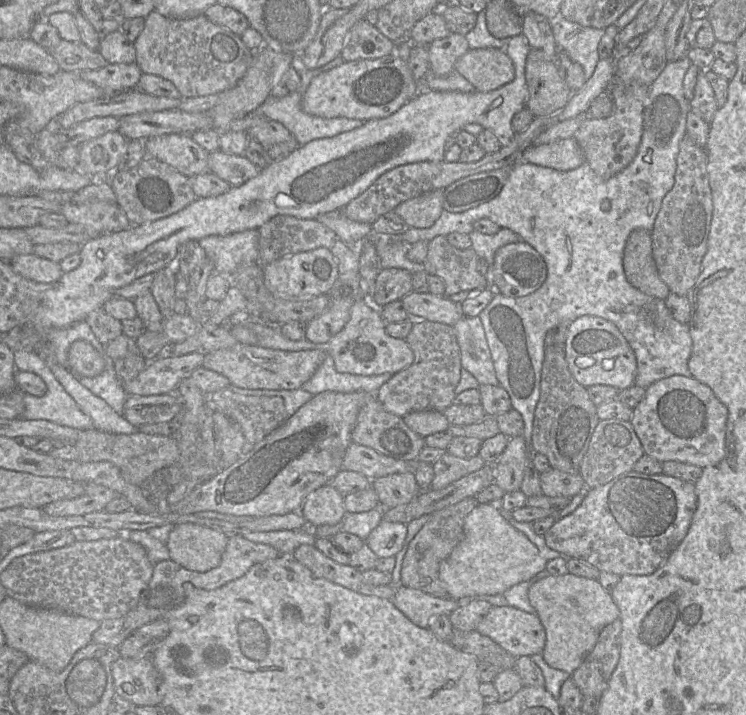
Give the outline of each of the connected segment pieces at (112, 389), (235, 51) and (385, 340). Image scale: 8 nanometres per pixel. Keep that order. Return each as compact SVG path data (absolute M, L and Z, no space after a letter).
M107 359L104 371L95 377L74 377L94 395L103 399L114 411L122 415L124 404L128 399L122 383L120 382L114 364Z
M154 10L145 17L144 28L133 45L136 50L136 64L141 72L169 80L179 90L182 98L207 96L231 89L245 75L254 59L254 51L244 44L241 36L214 24L204 15L169 18Z
M357 300L351 307L348 322L327 343L335 369L340 373L370 376L396 374L408 368L414 361L414 353L405 339L393 338L386 333L386 324L379 308L370 300Z

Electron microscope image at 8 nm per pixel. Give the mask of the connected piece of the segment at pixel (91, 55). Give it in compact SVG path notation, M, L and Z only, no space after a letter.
M61 39L57 46L46 50L54 57L61 71L92 71L109 64L99 50L91 50L81 41L69 42Z

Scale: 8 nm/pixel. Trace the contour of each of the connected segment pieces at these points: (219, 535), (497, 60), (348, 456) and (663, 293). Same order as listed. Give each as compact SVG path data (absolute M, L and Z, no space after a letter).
M187 522L175 525L166 545L172 561L191 571L207 572L220 564L227 543L223 532Z
M478 48L468 50L455 63L455 71L466 78L479 92L490 92L515 77L512 60L502 49Z
M351 443L343 456L341 469L363 474L370 480L396 473L414 472L421 461L397 460L374 449Z
M645 229L633 230L626 242L623 269L627 281L641 292L666 300L670 290L660 278L652 252L651 233Z

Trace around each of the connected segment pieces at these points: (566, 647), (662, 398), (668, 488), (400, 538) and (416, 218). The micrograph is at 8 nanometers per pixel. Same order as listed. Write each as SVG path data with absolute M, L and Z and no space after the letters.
M549 575L534 582L528 591L531 605L546 632L545 646L541 652L552 668L571 675L597 643L603 628L619 619L620 611L612 595L597 579L574 575Z
M673 375L648 386L630 420L646 455L659 462L677 461L701 468L720 463L728 454L727 407L712 389L692 376Z
M632 470L604 485L587 489L580 505L571 514L557 520L543 536L546 545L560 552L565 559L577 558L600 571L620 576L649 575L667 560L685 538L696 506L697 495L693 482L663 473L645 474Z
M382 520L365 542L379 558L387 558L402 549L406 536L407 524Z
M443 189L404 201L394 209L410 228L431 227L443 210Z

